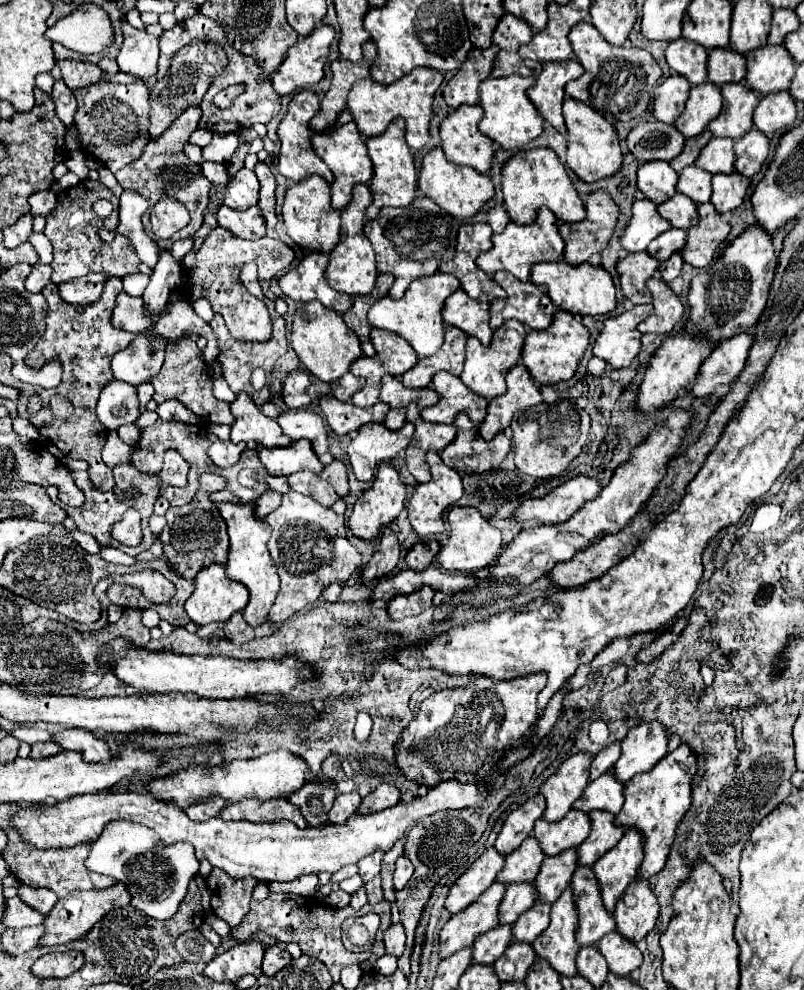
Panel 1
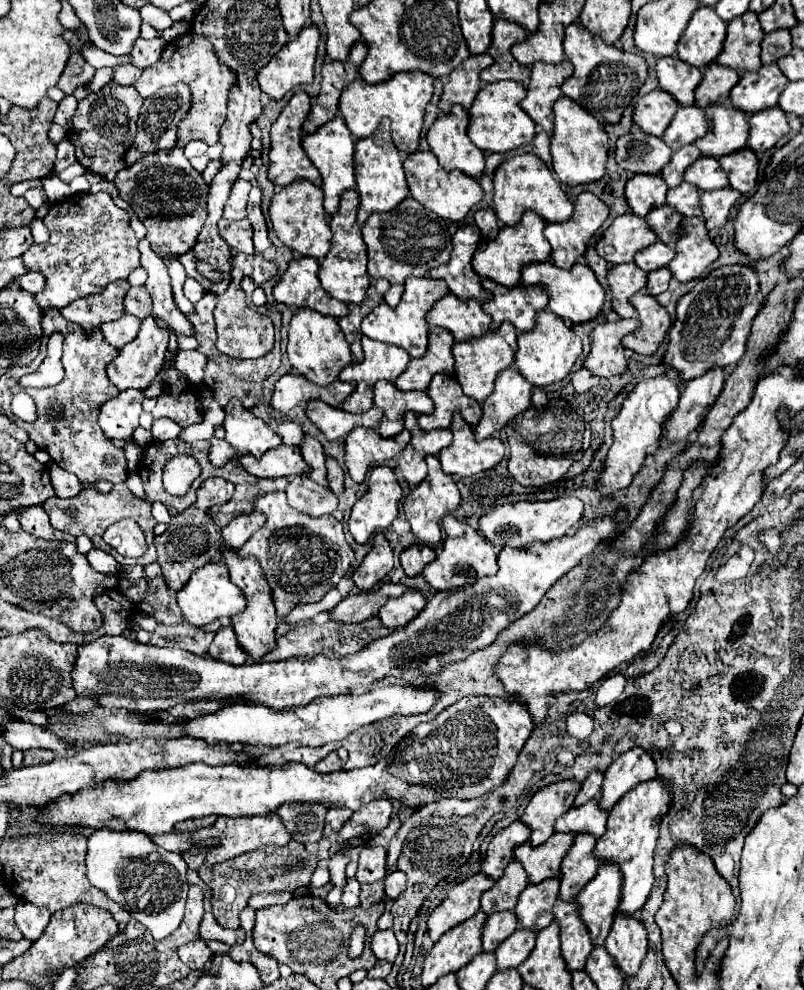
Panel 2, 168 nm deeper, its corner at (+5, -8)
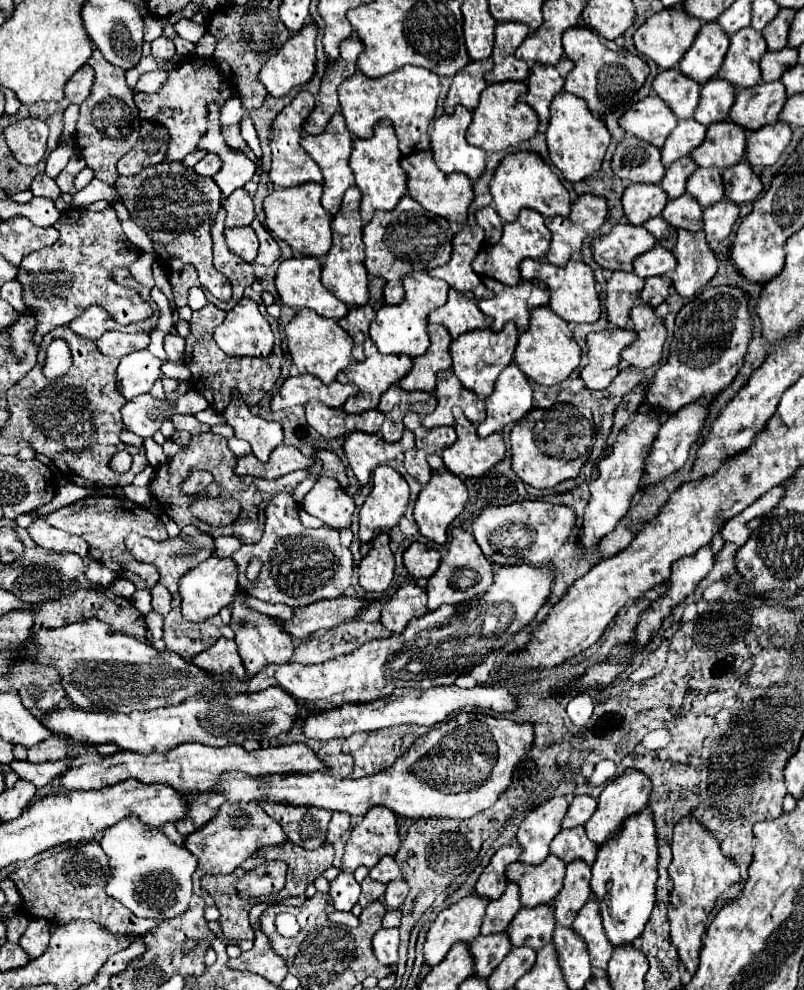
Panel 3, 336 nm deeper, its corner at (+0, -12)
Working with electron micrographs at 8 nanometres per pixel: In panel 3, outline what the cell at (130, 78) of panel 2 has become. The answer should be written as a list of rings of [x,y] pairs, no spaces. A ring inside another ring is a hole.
[[[152,70],[140,76],[138,84],[134,86],[136,92],[156,92],[158,86],[162,86],[162,80],[166,80],[166,72],[164,70]]]

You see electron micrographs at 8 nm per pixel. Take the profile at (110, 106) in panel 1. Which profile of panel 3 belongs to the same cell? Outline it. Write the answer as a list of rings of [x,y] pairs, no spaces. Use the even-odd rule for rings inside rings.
[[[98,50],[92,52],[88,64],[94,68],[96,80],[92,94],[86,98],[86,102],[80,104],[80,116],[76,124],[76,146],[80,156],[86,160],[86,164],[94,170],[96,178],[106,184],[114,184],[120,176],[116,170],[116,162],[138,140],[140,116],[132,100],[134,92],[126,84],[124,70],[110,64]]]

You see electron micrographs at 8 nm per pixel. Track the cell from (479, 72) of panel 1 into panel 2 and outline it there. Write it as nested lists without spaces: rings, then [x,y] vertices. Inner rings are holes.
[[[489,54],[469,56],[467,60],[463,60],[449,74],[449,82],[445,84],[443,96],[439,100],[439,108],[443,112],[449,112],[453,104],[461,104],[465,110],[469,110],[477,92],[479,92],[479,88],[481,88],[479,72],[483,68],[489,68],[491,64],[493,64],[493,58]]]

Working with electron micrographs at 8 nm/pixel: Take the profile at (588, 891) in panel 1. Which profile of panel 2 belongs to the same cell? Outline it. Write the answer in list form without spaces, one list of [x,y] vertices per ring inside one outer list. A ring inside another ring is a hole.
[[[557,900],[557,904],[553,906],[553,916],[561,930],[561,954],[567,970],[583,970],[587,956],[593,950],[593,944],[589,940],[589,930],[585,930],[585,924],[577,914],[577,904]]]

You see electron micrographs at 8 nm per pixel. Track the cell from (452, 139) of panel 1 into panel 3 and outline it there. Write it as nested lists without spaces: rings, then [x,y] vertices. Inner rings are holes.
[[[458,106],[452,116],[444,114],[434,122],[430,136],[434,162],[446,172],[462,172],[470,180],[478,180],[486,170],[486,152],[466,142],[466,130],[472,122],[472,114]]]

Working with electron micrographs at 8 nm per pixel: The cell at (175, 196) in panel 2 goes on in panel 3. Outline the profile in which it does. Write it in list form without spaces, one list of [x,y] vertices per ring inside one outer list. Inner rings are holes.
[[[160,162],[144,168],[134,176],[120,176],[116,188],[122,196],[130,218],[154,240],[158,260],[168,266],[172,260],[190,262],[200,276],[206,290],[218,300],[228,302],[232,298],[232,286],[212,264],[212,238],[210,228],[222,204],[222,192],[212,178],[198,176],[182,162]]]

